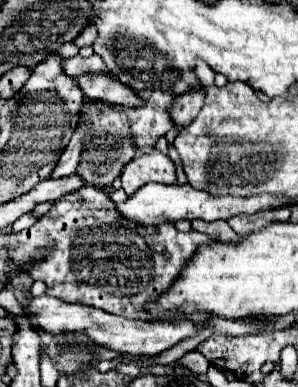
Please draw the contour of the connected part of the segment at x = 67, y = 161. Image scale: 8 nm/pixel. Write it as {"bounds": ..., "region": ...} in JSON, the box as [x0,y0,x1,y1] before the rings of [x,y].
{"bounds":[49,124,91,178],"region":[[[85,124],[85,126],[79,126],[77,132],[73,134],[73,138],[69,140],[67,148],[63,150],[63,156],[59,158],[59,164],[55,166],[55,172],[51,172],[49,178],[59,178],[59,176],[71,176],[71,172],[77,170],[77,164],[79,164],[79,156],[83,152],[83,136],[87,136],[91,132],[91,128]]]}

